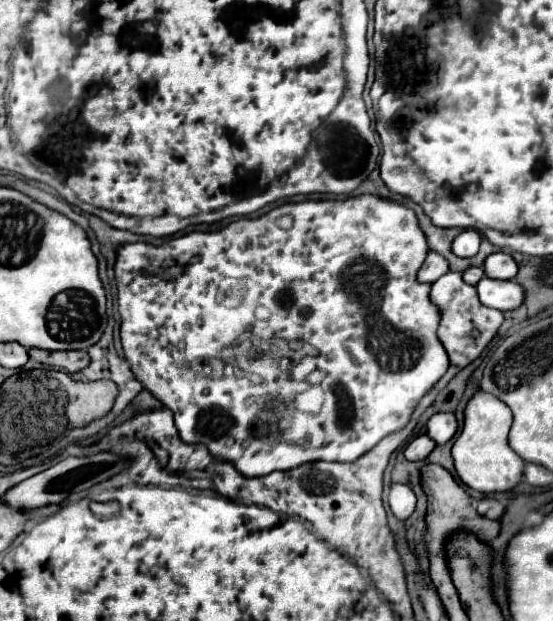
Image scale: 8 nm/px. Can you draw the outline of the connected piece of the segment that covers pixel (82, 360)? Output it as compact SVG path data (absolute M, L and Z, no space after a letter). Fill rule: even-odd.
M29 349L29 357L45 363L45 365L53 365L53 367L61 367L69 373L73 371L81 371L89 365L89 355L87 351L71 351L71 353L55 353L55 351L45 351L45 349Z

